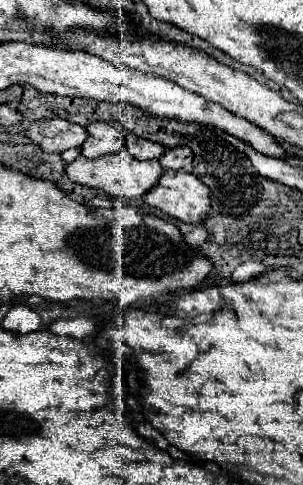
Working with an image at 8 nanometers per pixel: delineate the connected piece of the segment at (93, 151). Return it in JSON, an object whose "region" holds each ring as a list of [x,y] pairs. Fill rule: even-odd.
{"region":[[[92,122],[86,126],[86,132],[88,138],[82,144],[82,154],[86,158],[96,158],[124,148],[126,132],[116,128],[112,122]]]}

